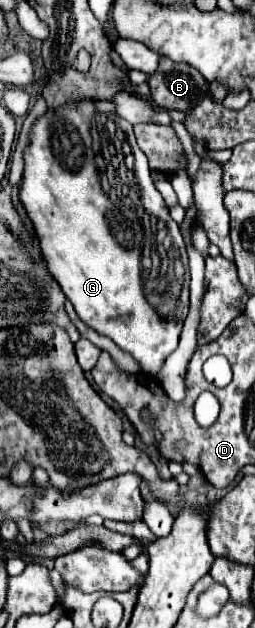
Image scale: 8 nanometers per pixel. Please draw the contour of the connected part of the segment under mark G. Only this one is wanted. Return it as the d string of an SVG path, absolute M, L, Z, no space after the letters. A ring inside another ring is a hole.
M81 100L77 104L65 104L63 108L59 106L57 110L47 110L31 126L23 162L19 200L33 224L49 272L55 276L83 322L129 352L139 362L141 372L157 376L165 358L177 348L189 312L189 260L179 224L169 216L169 208L151 180L147 156L137 144L133 125L115 114L115 104L111 100ZM131 149L137 160L135 186L141 204L129 204L133 194Z

